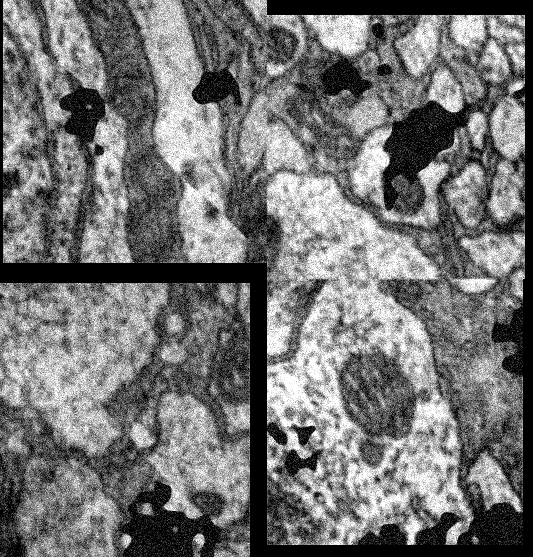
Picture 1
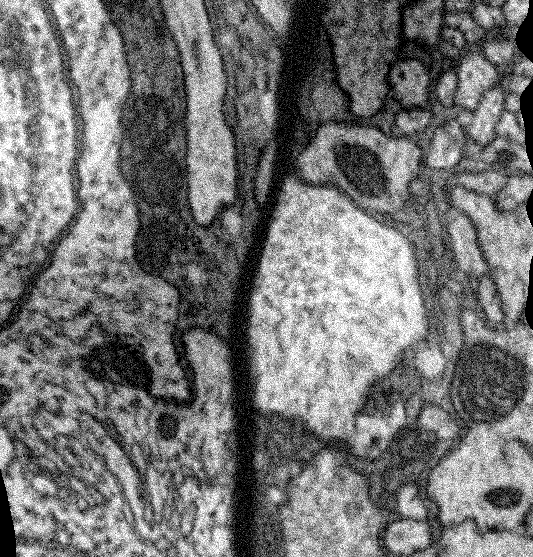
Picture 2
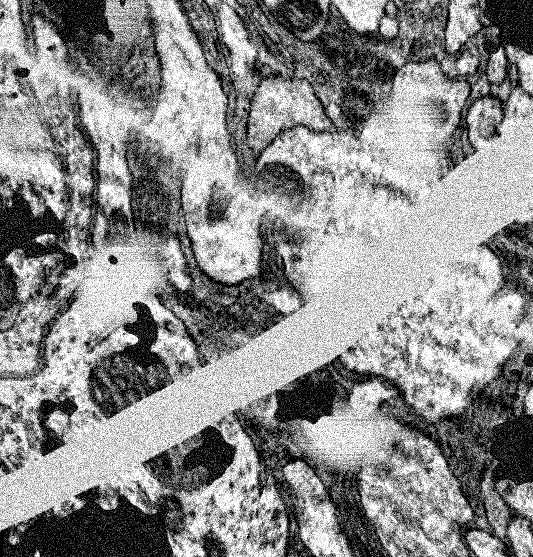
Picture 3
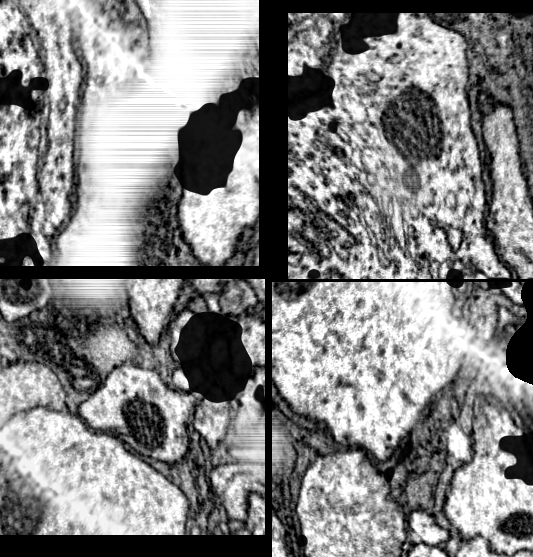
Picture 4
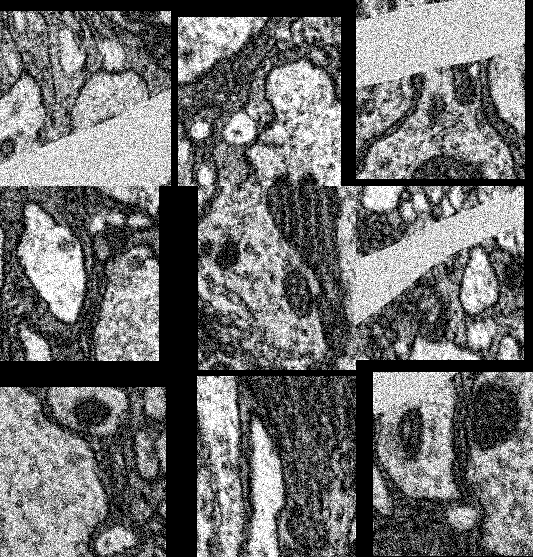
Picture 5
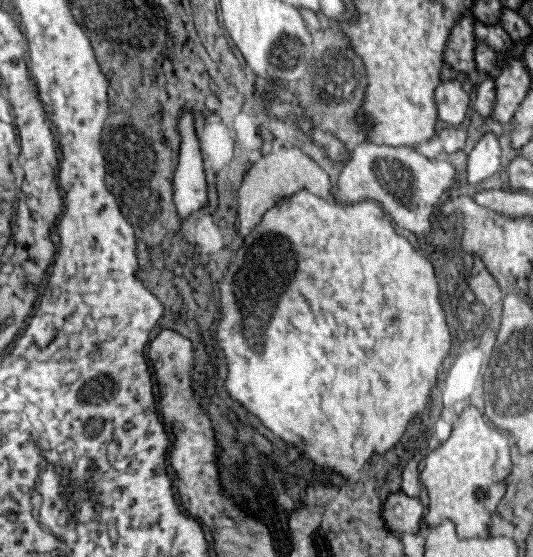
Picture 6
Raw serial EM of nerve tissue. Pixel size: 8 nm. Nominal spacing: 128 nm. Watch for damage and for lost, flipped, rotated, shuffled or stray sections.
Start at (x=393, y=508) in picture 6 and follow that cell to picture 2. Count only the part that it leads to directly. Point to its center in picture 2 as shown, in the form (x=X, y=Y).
(x=406, y=538)

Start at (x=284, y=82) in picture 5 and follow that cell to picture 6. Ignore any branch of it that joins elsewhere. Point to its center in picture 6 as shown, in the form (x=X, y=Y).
(x=464, y=478)

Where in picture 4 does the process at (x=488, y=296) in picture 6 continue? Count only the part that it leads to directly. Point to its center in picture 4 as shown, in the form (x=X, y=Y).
(x=233, y=484)

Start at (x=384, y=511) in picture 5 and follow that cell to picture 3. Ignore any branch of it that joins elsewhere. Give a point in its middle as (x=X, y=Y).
(x=172, y=262)

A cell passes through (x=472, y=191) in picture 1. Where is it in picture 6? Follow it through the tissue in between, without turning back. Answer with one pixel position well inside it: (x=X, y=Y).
(x=484, y=161)

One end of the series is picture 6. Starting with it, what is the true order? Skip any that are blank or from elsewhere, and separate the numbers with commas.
6, 2, 4, 1, 3, 5

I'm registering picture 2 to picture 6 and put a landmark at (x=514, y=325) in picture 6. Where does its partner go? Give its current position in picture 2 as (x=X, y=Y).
(x=469, y=339)

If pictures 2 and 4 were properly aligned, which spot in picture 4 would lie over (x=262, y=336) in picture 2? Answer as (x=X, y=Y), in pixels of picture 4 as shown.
(x=318, y=361)

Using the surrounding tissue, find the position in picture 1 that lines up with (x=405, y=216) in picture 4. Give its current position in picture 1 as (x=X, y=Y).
(x=364, y=479)

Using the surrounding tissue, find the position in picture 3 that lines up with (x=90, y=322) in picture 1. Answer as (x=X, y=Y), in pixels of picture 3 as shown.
(x=454, y=321)

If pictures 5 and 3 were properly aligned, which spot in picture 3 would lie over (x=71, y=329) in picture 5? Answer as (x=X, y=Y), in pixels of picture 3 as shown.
(x=342, y=488)

